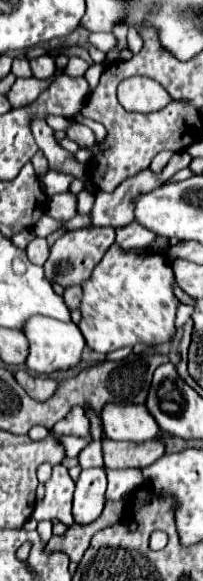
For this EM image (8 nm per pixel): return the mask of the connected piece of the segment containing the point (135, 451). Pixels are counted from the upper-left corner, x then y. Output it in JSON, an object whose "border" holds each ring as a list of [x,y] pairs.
{"border":[[[102,431],[102,451],[104,465],[110,469],[128,469],[128,467],[148,467],[156,459],[164,455],[164,445],[160,441],[150,443],[128,443],[128,441],[112,441]]]}

